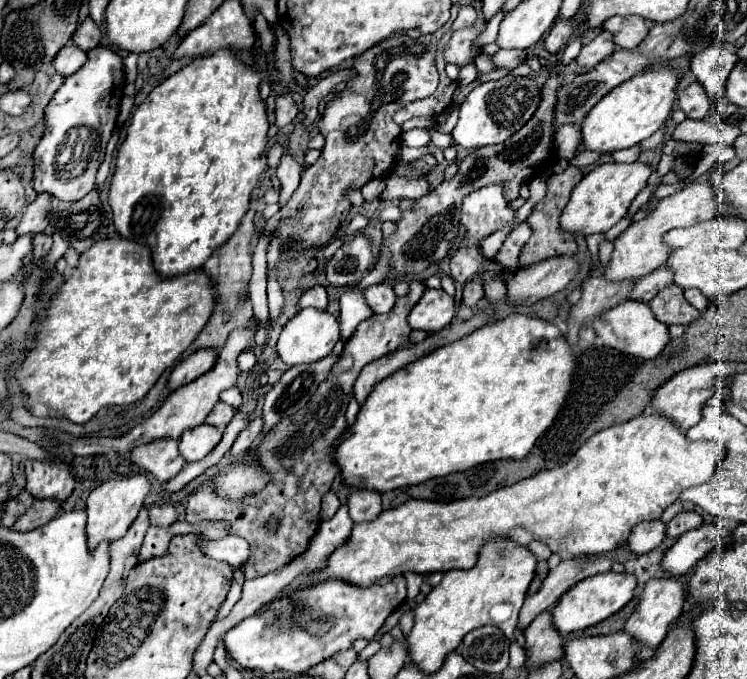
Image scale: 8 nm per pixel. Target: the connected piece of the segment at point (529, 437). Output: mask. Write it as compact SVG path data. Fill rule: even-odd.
M512 313L506 319L488 323L476 331L472 331L470 335L448 343L440 349L436 349L434 353L418 359L416 363L410 363L408 367L404 367L404 371L396 371L396 375L392 375L392 379L384 379L380 381L380 385L376 385L372 389L372 395L366 399L366 403L362 405L356 423L344 431L338 447L336 447L336 463L344 475L344 483L352 485L352 487L360 487L360 489L374 489L374 491L392 491L398 487L410 487L410 485L418 485L424 483L428 479L434 477L444 477L448 473L456 473L456 471L468 471L476 465L488 463L488 461L500 461L500 459L524 459L536 439L552 425L554 417L558 415L560 407L564 405L570 389L572 389L572 373L576 371L576 357L572 353L570 343L566 341L564 333L550 321L546 319L538 319L538 317L528 317L522 313Z

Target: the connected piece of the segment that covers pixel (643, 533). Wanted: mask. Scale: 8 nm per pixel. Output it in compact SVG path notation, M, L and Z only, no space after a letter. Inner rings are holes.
M656 519L656 521L640 523L640 527L634 527L626 545L630 551L642 555L656 549L664 541L664 537L666 537L666 523Z

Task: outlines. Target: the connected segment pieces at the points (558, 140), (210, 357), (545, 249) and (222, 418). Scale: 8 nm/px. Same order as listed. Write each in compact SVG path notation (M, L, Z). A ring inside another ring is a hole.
M558 125L556 127L556 135L554 135L554 143L556 143L556 151L558 151L558 157L560 159L566 159L570 161L580 143L582 143L582 131L580 131L580 125Z
M200 349L196 353L192 353L178 367L174 367L174 371L170 375L170 381L168 381L168 391L172 393L178 387L184 387L184 385L192 383L204 371L208 371L214 361L216 361L216 351L214 349Z
M568 165L560 175L552 175L548 179L548 193L546 197L532 209L532 213L528 215L528 225L532 227L532 237L530 241L524 245L524 251L522 251L522 259L520 263L522 265L532 265L532 263L538 263L538 261L544 261L548 257L554 257L554 255L574 255L578 251L578 245L576 245L576 237L572 231L564 231L560 227L560 213L562 209L566 207L568 199L570 199L570 191L572 187L582 179L582 173L578 167L574 165Z
M220 401L220 403L212 409L212 413L206 417L206 423L212 425L212 427L218 427L218 429L222 431L222 429L230 423L230 419L234 417L234 413L236 413L236 411L234 411L232 407L228 407L226 403Z

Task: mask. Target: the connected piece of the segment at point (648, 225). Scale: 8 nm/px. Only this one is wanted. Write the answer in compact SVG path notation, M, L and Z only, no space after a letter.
M696 181L690 183L688 187L676 191L674 195L664 197L656 209L652 211L652 215L632 223L616 241L614 241L614 251L610 257L610 263L604 269L606 279L610 281L622 281L622 279L640 279L644 275L648 275L650 271L662 267L668 257L670 257L670 247L664 243L664 235L674 229L674 227L688 227L688 225L696 225L698 221L706 221L712 219L720 213L720 203L714 197L714 183L712 181Z

